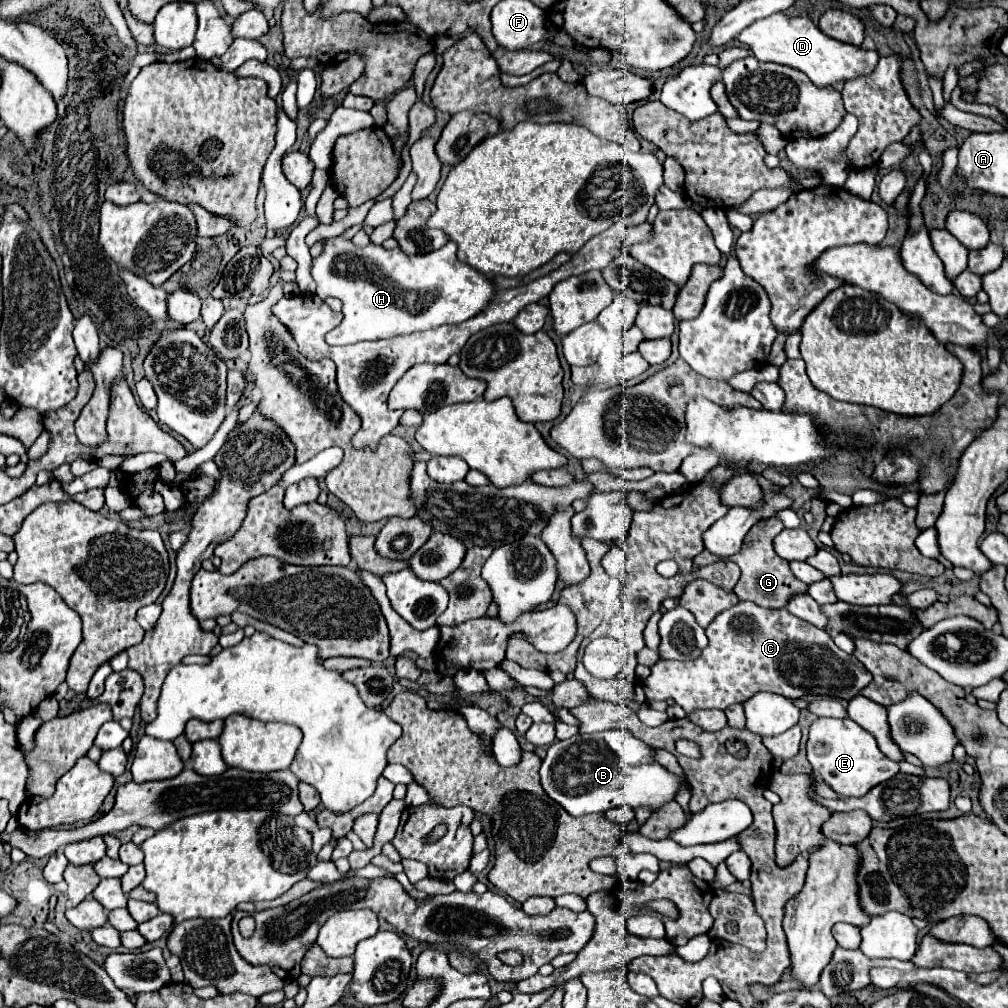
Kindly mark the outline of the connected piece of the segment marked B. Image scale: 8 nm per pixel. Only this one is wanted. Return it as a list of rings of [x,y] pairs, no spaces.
[[[614,728],[556,740],[542,760],[542,786],[546,794],[568,814],[584,816],[606,812],[616,806],[626,806],[630,810],[650,806],[656,810],[674,798],[680,788],[680,780],[662,768],[654,760],[652,750],[642,740],[634,738],[630,730]]]

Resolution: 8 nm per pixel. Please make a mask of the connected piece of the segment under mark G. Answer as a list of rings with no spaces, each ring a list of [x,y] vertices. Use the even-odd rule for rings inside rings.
[[[766,518],[766,520],[760,520],[756,526],[750,528],[750,532],[746,534],[744,538],[744,546],[740,548],[738,554],[734,554],[734,564],[738,564],[742,576],[738,580],[738,584],[734,586],[734,594],[740,598],[740,600],[750,600],[750,602],[756,602],[758,606],[764,606],[764,608],[784,608],[788,598],[796,592],[806,592],[806,584],[798,582],[790,568],[788,568],[788,560],[780,558],[774,548],[772,548],[772,540],[776,538],[776,534],[780,534],[784,530],[782,522],[778,518]]]

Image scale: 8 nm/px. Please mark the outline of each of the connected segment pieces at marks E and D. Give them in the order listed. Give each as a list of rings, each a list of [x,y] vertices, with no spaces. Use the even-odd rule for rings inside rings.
[[[818,718],[810,726],[808,762],[814,772],[840,796],[862,796],[876,784],[898,774],[898,764],[880,752],[876,738],[850,718]]]
[[[780,12],[752,22],[746,30],[738,34],[738,40],[744,46],[748,46],[758,60],[796,68],[804,72],[816,86],[832,86],[836,82],[864,78],[872,74],[880,58],[876,50],[864,50],[860,46],[844,44],[826,36],[808,16],[788,18],[786,14]]]

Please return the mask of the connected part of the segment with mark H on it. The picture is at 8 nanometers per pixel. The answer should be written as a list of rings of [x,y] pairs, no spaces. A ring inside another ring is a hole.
[[[340,236],[326,240],[326,248],[320,256],[313,258],[312,278],[317,289],[316,295],[322,300],[326,296],[334,296],[342,300],[342,314],[344,320],[338,328],[334,328],[328,336],[328,344],[354,344],[360,340],[378,340],[378,338],[392,338],[398,334],[410,334],[418,330],[436,328],[442,324],[458,324],[474,314],[482,312],[494,294],[494,286],[482,272],[470,268],[468,264],[456,258],[456,244],[448,242],[444,248],[420,254],[420,256],[406,256],[400,248],[386,250],[376,244],[368,244],[366,248],[356,248],[350,240],[342,240]],[[432,296],[426,304],[424,298]]]

